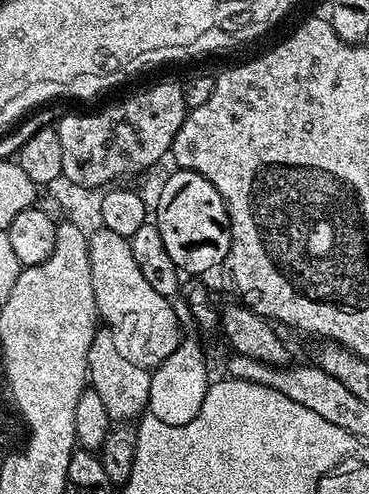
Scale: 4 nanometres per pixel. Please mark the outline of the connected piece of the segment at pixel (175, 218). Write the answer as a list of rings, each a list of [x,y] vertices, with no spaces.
[[[173,169],[166,177],[157,199],[155,222],[159,237],[163,237],[163,245],[171,261],[175,261],[178,272],[205,275],[224,264],[231,249],[227,205],[223,197],[219,197],[219,189],[198,171]]]

